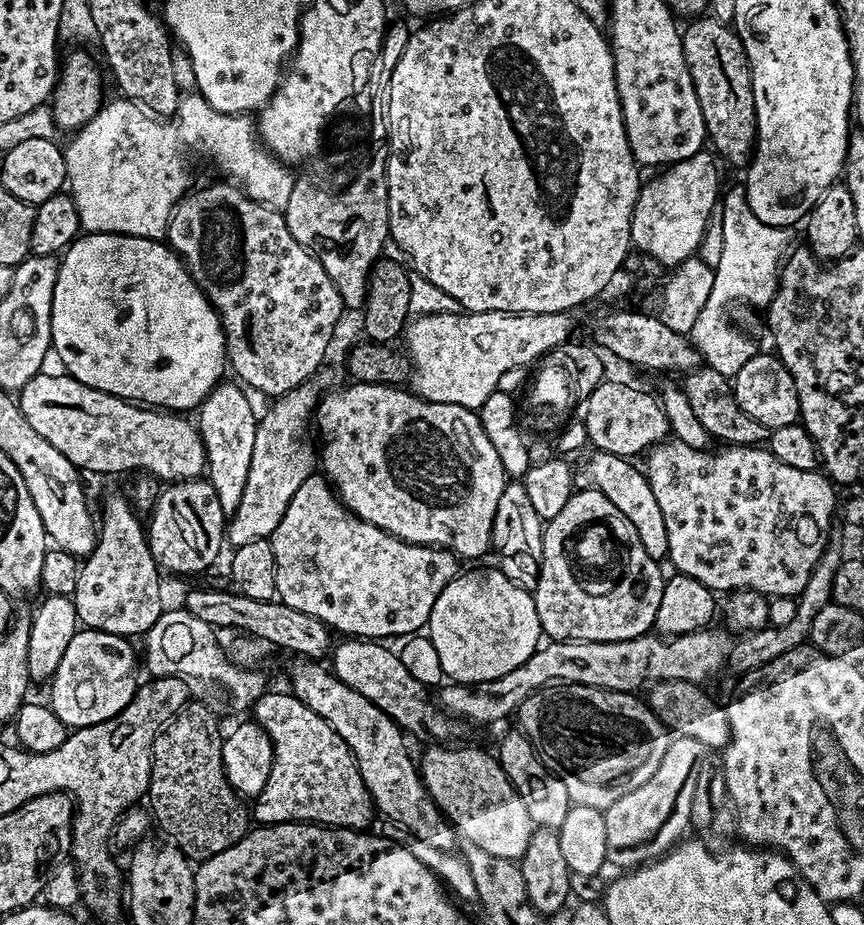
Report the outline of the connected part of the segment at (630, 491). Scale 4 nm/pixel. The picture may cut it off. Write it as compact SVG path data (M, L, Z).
M599 450L589 451L588 461L584 464L584 476L589 485L597 488L634 526L646 554L658 562L663 561L668 555L670 538L666 538L666 518L662 518L662 509L658 507L658 498L654 498L654 490L650 490L650 482L643 471L635 468L631 459L623 456L615 456L609 452Z

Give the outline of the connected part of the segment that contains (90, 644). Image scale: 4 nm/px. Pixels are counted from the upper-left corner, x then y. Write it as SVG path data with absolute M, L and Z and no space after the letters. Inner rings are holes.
M93 628L78 630L70 638L70 646L66 646L66 654L62 654L62 662L58 662L58 670L50 681L51 710L68 730L106 722L130 703L138 687L138 656L128 644L131 643L125 637Z

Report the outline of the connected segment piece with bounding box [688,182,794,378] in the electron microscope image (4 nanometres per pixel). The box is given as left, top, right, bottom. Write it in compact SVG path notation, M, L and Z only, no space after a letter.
M738 184L729 191L725 191L720 204L720 217L723 233L723 247L720 262L714 268L714 284L712 291L706 301L706 305L700 311L700 315L694 323L689 339L697 350L701 359L707 367L717 370L723 376L734 378L736 374L746 366L750 358L758 354L753 340L744 332L740 332L736 325L732 324L732 320L727 312L730 304L750 304L752 306L767 307L773 300L779 284L780 265L788 254L790 247L793 245L793 231L789 228L776 228L768 223L762 222L760 218L755 217L754 212L750 208L748 196L745 193L744 184Z

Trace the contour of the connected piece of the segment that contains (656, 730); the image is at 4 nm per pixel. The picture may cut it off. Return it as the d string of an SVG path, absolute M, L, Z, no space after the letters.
M556 682L531 692L519 716L519 731L528 735L540 761L562 778L573 805L601 810L614 806L617 796L630 794L662 766L670 743L669 729L631 692Z

